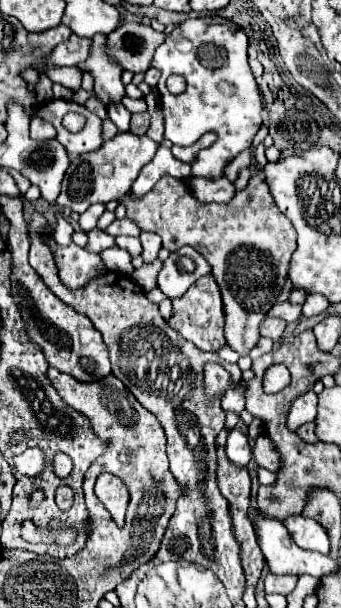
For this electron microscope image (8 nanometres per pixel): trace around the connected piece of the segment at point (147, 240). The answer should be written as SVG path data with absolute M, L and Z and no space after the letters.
M142 231L142 233L140 233L140 241L142 241L142 247L144 247L144 251L142 251L144 263L152 263L152 261L156 259L160 247L162 247L162 239L160 239L156 233L146 233L146 231Z

